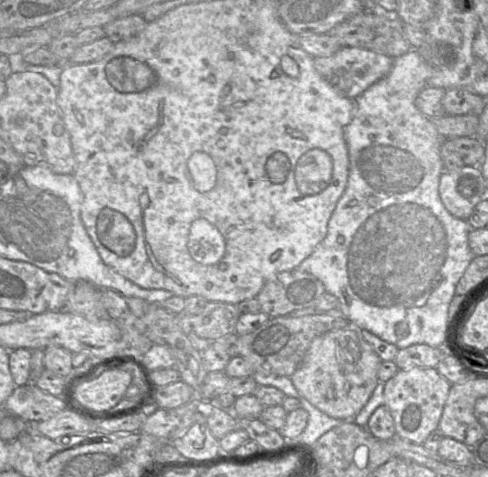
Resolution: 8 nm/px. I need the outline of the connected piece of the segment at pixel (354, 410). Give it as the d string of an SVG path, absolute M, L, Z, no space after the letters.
M352 326L332 330L317 336L310 344L301 365L290 377L300 396L328 416L344 421L353 418L362 410L380 382L378 369L382 360L373 347L363 338L361 330Z

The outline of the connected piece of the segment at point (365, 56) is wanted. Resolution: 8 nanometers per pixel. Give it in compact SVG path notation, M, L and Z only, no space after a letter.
M342 47L327 57L314 57L319 74L338 92L355 99L371 85L385 77L393 66L394 58L359 47Z

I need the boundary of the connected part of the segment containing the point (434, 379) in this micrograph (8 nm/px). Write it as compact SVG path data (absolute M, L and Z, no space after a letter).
M436 368L399 369L384 384L384 405L393 417L396 436L415 444L423 444L428 435L439 427L451 386L452 384Z

